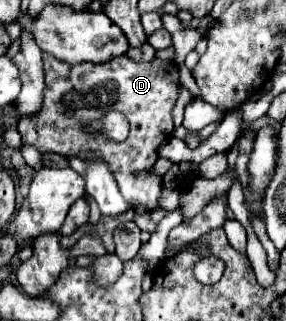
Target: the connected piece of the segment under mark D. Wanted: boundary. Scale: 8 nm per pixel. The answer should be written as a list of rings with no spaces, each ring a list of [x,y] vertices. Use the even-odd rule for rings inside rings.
[[[42,54],[44,73],[46,73],[46,89],[42,107],[28,117],[22,117],[18,123],[18,131],[24,143],[32,143],[40,153],[60,153],[60,155],[84,155],[94,151],[98,157],[106,159],[110,171],[116,177],[122,197],[134,207],[142,205],[148,211],[158,207],[162,177],[154,173],[154,163],[158,159],[158,147],[172,135],[172,107],[178,99],[180,79],[178,67],[172,61],[162,61],[154,57],[152,61],[134,61],[128,55],[114,57],[102,65],[96,63],[62,63],[52,55]],[[96,89],[106,89],[116,93],[118,99],[108,109],[120,111],[126,115],[130,123],[130,135],[124,141],[108,139],[106,135],[96,135],[92,131],[92,123],[100,121],[106,111],[92,109],[86,105],[86,95]]]

